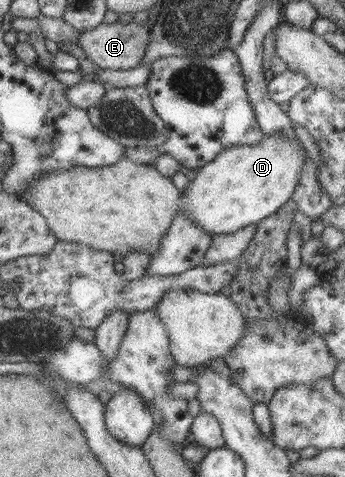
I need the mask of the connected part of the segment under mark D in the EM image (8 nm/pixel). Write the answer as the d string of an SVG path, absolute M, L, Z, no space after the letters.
M263 136L254 146L232 146L219 152L208 164L201 166L185 191L179 196L177 212L186 215L192 225L202 228L206 235L231 234L248 224L257 224L271 216L291 198L293 188L297 185L300 167L305 159L300 142L287 136Z

